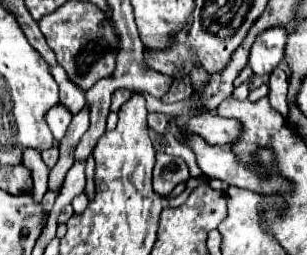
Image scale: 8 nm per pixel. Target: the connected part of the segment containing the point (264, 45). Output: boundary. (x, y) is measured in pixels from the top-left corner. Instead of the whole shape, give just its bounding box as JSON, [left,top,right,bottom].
[249,28,287,76]

